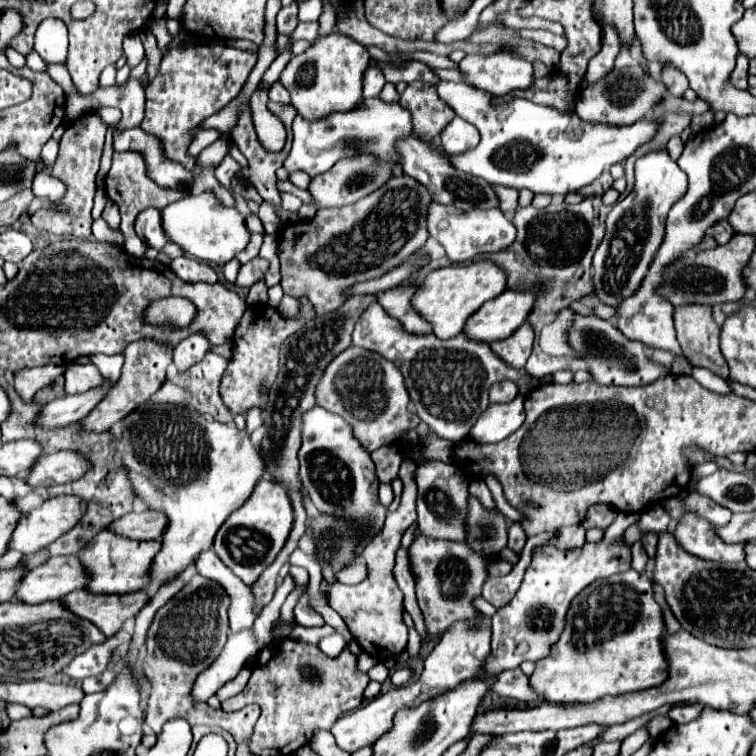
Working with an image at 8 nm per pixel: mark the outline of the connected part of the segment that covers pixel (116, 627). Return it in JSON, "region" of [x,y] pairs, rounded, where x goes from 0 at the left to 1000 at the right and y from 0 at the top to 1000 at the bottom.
{"region":[[[99,780],[81,791],[81,796],[107,817],[120,820],[144,844],[160,833],[168,817],[176,817],[197,796],[197,786],[189,780],[171,786],[123,786],[118,780]]]}

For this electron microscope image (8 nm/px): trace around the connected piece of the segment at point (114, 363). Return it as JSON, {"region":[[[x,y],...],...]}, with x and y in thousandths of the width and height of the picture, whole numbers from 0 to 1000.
{"region":[[[126,468],[120,471],[120,478],[138,500],[142,500],[147,507],[155,505],[160,496],[160,488],[164,480],[164,471],[161,468],[149,471]]]}

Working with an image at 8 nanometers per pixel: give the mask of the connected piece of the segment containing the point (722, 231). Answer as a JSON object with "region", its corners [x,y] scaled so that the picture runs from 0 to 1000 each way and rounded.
{"region":[[[959,291],[959,294],[948,294],[948,299],[943,302],[943,315],[951,320],[951,323],[962,323],[967,315],[970,315],[970,302],[967,296]]]}

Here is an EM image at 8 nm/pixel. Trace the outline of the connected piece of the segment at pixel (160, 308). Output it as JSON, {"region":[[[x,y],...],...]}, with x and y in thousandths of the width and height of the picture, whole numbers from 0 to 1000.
{"region":[[[224,392],[205,398],[205,405],[192,413],[192,421],[197,426],[224,426],[234,434],[242,434],[258,421],[258,405],[245,394]]]}

